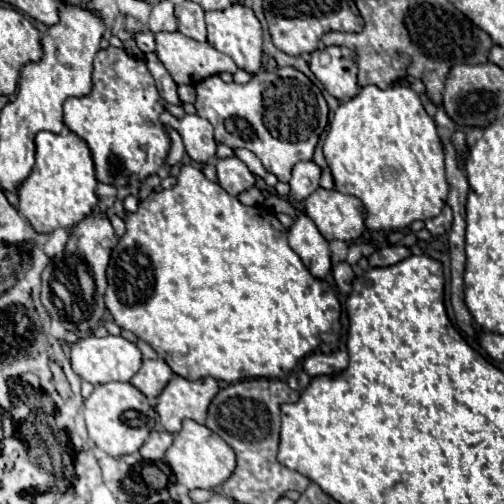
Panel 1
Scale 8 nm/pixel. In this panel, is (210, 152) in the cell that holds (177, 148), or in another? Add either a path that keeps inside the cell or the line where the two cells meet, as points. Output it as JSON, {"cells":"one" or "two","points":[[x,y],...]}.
{"cells":"two","points":[[167,127],[172,127],[173,129],[176,129],[180,133],[180,136],[182,136],[182,140],[184,141],[184,146],[186,150],[186,158]]}

